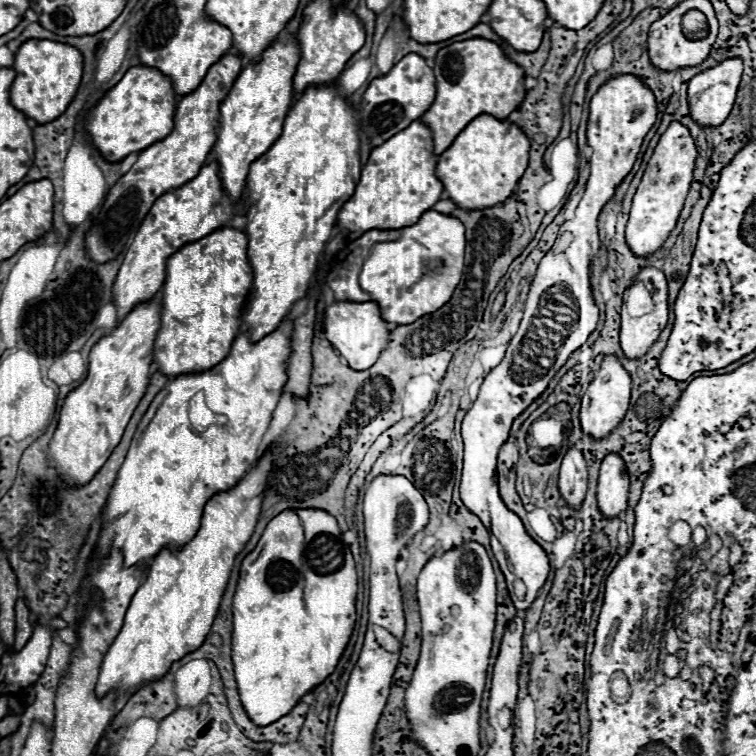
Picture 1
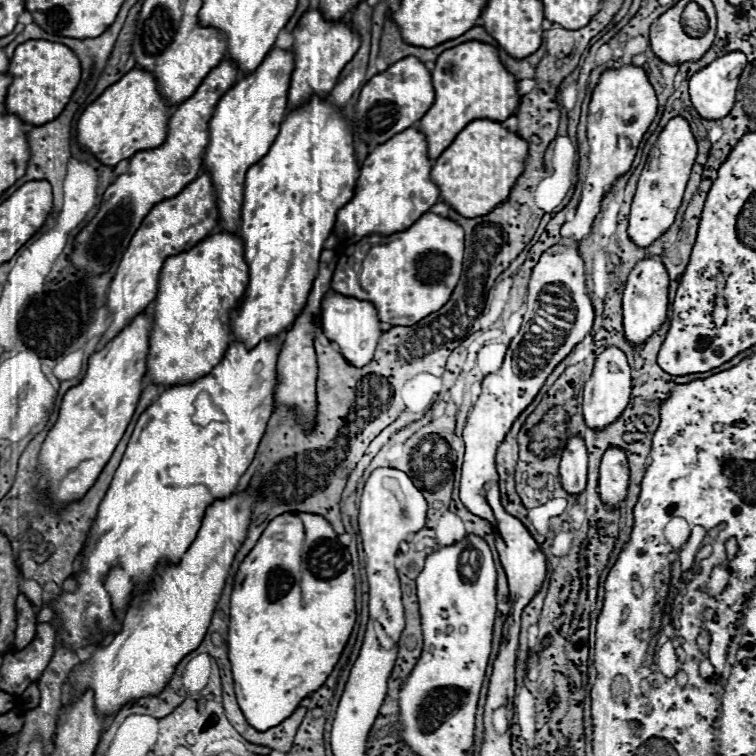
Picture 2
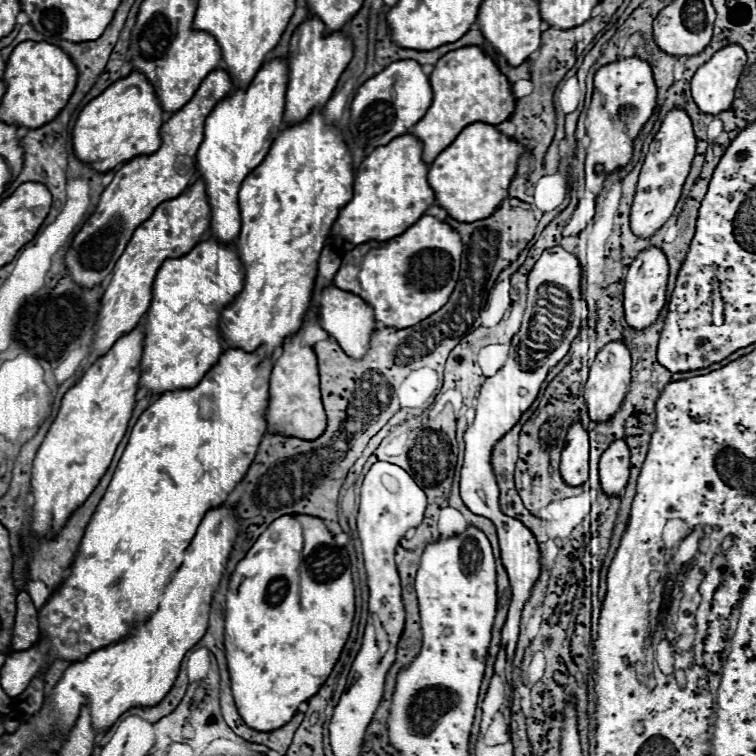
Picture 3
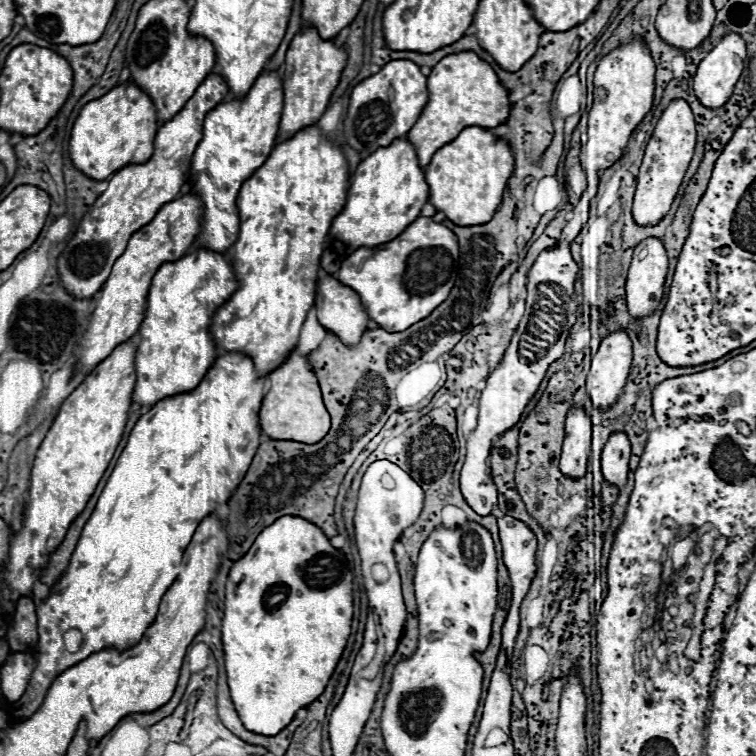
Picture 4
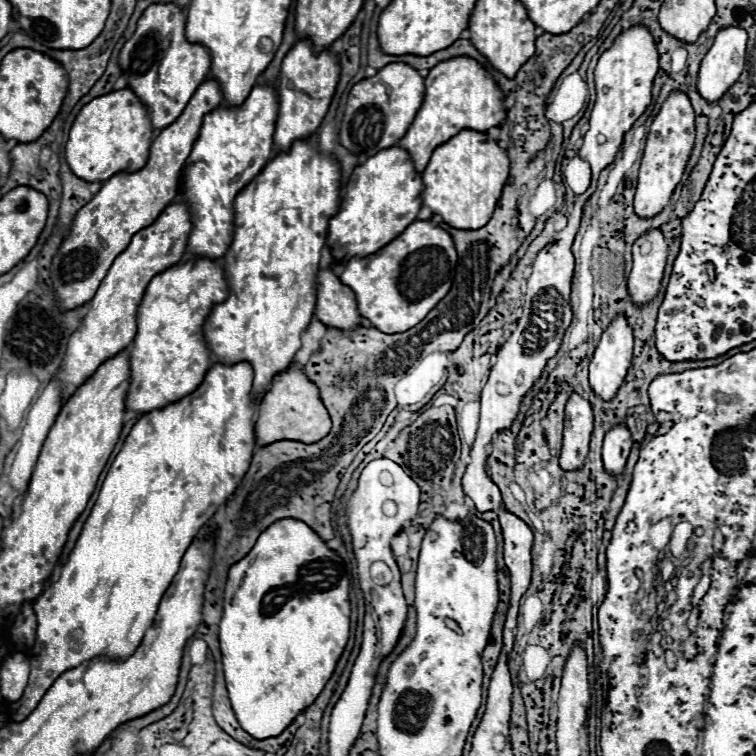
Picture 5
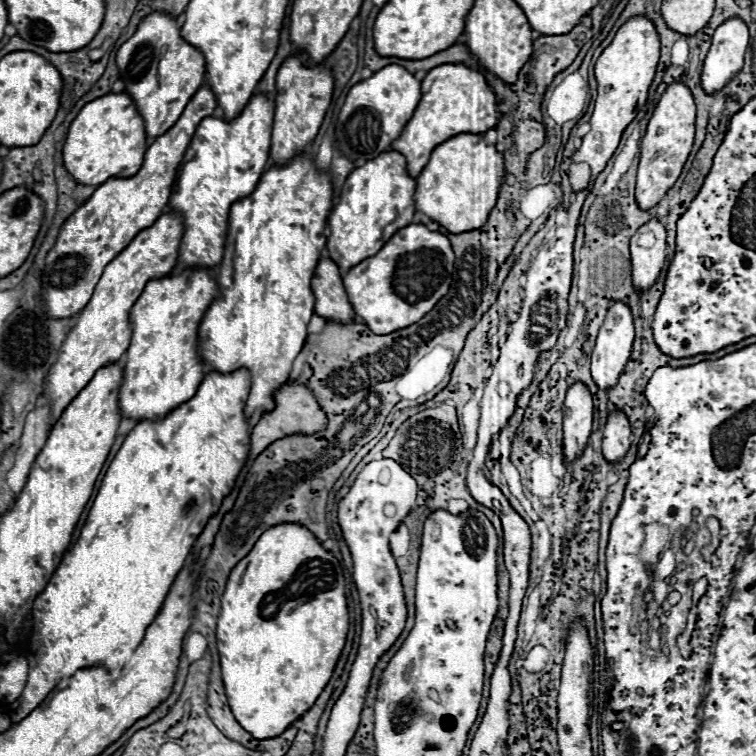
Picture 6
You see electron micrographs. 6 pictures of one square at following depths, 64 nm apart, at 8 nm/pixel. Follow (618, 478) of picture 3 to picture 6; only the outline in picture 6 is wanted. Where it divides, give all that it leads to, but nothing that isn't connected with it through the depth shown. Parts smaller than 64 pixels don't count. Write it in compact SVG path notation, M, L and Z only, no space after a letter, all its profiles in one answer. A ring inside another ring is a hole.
M612 412L606 426L604 426L604 440L602 440L602 454L610 464L622 462L630 448L630 424L626 414Z

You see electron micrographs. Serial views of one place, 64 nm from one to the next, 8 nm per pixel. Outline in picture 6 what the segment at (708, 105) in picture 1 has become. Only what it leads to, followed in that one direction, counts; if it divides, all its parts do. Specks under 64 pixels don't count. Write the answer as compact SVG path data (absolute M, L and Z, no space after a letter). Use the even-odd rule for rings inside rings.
M730 18L720 24L712 36L712 46L702 68L702 88L706 94L716 94L742 70L748 48L748 28L740 18Z

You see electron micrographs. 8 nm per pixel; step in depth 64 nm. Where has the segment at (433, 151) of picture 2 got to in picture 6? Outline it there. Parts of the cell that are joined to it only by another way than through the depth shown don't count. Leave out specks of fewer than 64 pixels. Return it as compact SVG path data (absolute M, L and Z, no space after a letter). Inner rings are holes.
M442 64L430 70L422 80L422 100L414 116L404 126L400 138L390 144L390 150L398 150L406 156L408 172L416 178L438 144L462 132L484 134L498 124L500 116L498 98L478 70L468 68L466 64Z

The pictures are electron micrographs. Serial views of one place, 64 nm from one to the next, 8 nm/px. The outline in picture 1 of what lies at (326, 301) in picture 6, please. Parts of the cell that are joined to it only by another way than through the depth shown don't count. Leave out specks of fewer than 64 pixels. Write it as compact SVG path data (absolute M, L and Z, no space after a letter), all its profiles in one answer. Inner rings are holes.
M332 302L324 314L324 334L352 370L368 370L374 366L390 340L390 330L376 302Z

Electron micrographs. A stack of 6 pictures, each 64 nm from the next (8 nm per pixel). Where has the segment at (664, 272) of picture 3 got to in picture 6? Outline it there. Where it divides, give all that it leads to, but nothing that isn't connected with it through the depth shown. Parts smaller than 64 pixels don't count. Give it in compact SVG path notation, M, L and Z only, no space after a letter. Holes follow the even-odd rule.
M658 220L646 222L630 240L632 284L638 294L650 290L666 260L666 230Z

